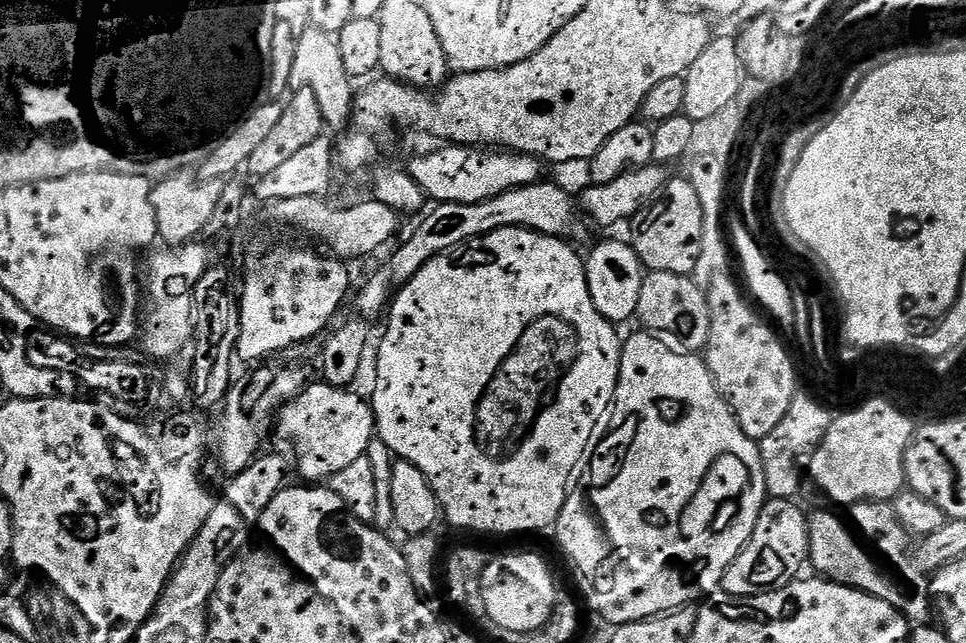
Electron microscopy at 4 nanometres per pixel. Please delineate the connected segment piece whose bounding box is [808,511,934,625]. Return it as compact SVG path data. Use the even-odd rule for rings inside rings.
M812 512L808 517L808 560L817 568L821 577L845 584L847 588L858 588L874 598L890 602L913 625L926 624L933 619L934 604L929 593L907 592L899 588L878 565L873 553L854 535L853 529L844 524L832 512Z

